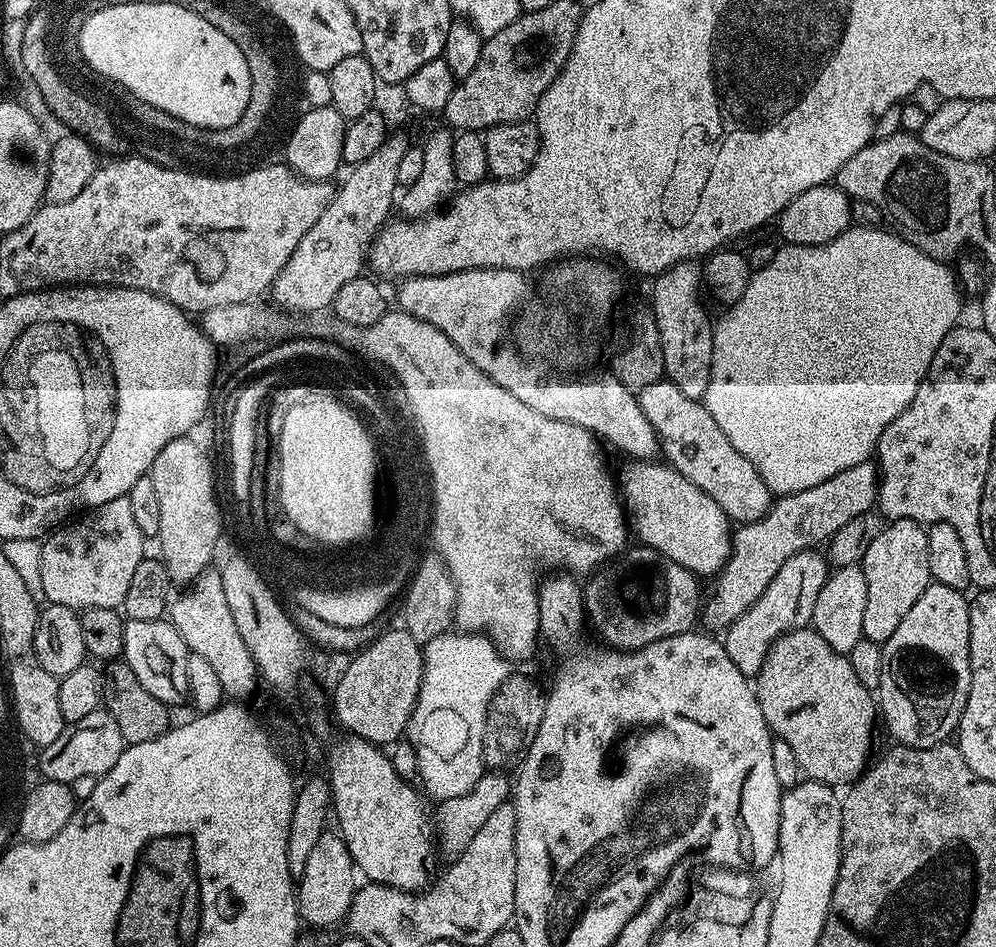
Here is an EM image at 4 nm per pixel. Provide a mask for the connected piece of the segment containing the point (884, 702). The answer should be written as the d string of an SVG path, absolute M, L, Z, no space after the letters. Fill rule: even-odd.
M930 582L926 590L922 590L922 598L914 602L906 618L898 625L898 630L890 634L890 638L882 646L882 682L878 689L878 712L882 724L888 727L897 745L905 748L929 748L935 744L943 744L948 736L957 731L962 718L962 710L966 706L968 691L972 685L970 670L970 600L965 593L950 590L950 586L942 586Z

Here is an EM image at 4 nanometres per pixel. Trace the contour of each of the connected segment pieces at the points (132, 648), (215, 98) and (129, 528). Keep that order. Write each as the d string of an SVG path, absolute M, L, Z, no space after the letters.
M125 619L123 663L128 664L130 670L134 670L138 682L142 682L143 688L148 693L154 694L158 702L175 706L189 699L190 677L186 674L186 662L189 655L182 634L178 634L171 619L151 620L150 622Z
M127 2L124 5L104 8L99 14L94 14L92 20L86 21L85 31L85 51L90 53L91 58L99 68L105 68L120 80L121 89L129 90L132 96L140 92L146 94L148 99L153 100L153 102L162 102L162 107L168 109L168 115L181 119L184 123L198 128L230 127L233 118L238 115L238 109L245 108L244 100L252 89L252 79L250 78L250 69L246 64L246 58L243 57L242 51L233 40L226 38L226 34L222 34L222 30L218 30L210 22L206 22L206 18L202 18L192 8L184 8L182 5L174 5L171 2L165 2L165 4L133 4L133 2Z
M128 495L114 498L57 527L42 543L43 599L77 610L119 609L138 562L146 558L144 544L146 537L138 530Z

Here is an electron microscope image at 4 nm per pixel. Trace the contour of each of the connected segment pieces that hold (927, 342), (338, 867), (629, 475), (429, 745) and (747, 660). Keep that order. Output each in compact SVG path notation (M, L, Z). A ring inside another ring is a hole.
M849 226L844 233L831 240L828 244L819 244L818 246L784 244L777 247L774 258L762 270L752 273L750 282L746 286L746 294L742 294L742 298L738 303L731 305L725 311L728 313L720 321L718 319L715 321L712 330L710 382L706 386L706 394L702 402L710 410L710 415L714 417L714 422L718 422L718 426L722 429L722 434L726 434L726 438L730 438L730 446L734 446L734 450L738 450L738 454L742 454L742 458L746 458L746 462L750 462L750 466L754 466L754 470L758 470L762 482L766 482L766 486L777 497L789 496L802 490L810 490L810 486L818 486L821 482L834 478L834 474L842 474L842 470L850 470L850 466L858 466L862 462L872 460L878 438L882 438L882 430L886 430L886 426L890 426L890 422L894 422L894 418L898 418L898 414L902 414L902 410L906 410L906 406L910 406L910 402L914 402L914 394L918 394L918 386L922 382L922 378L926 378L926 370L930 370L930 362L934 358L934 350L938 350L938 346L942 346L942 338L946 338L948 331L957 327L959 320L956 319L960 316L960 296L962 297L961 289L958 287L957 273L953 269L951 272L948 269L951 267L945 261L935 260L926 254L922 254L922 250L918 250L910 242L906 242L895 231L884 231L883 227L861 228L859 226Z
M332 830L323 832L306 862L306 870L298 877L298 907L301 921L305 925L313 924L316 928L343 925L348 919L348 911L358 887L356 878L358 879L358 869L352 863L352 855L344 837Z
M629 459L627 463L628 465L618 472L618 491L626 509L627 519L635 535L636 532L640 535L639 543L654 549L655 552L661 552L666 558L678 562L678 566L696 573L697 577L715 577L732 552L733 529L722 506L718 506L718 502L714 502L710 494L702 494L702 490L698 490L694 482L682 478L682 474L678 474L678 470L667 462Z
M447 630L435 637L432 641L423 645L424 649L424 673L422 674L422 682L420 683L420 693L416 699L416 705L412 711L412 717L408 719L408 730L406 740L412 743L412 752L416 755L416 768L420 771L419 783L422 785L423 791L429 797L433 796L436 802L449 800L450 798L458 798L462 794L466 794L470 790L474 790L474 786L479 782L480 777L486 771L484 762L484 731L486 730L486 714L490 702L494 698L494 694L502 686L502 682L510 674L510 664L506 657L496 649L495 644L488 639L487 636L478 632L465 632L463 630Z
M809 550L794 554L774 574L774 580L758 598L744 611L741 616L729 624L722 636L722 643L726 654L730 654L730 662L742 670L742 674L749 678L755 678L762 670L762 662L766 662L766 654L770 646L779 636L793 632L795 628L806 628L812 623L814 614L814 602L818 602L818 590L830 575L830 564L825 553L820 550Z

